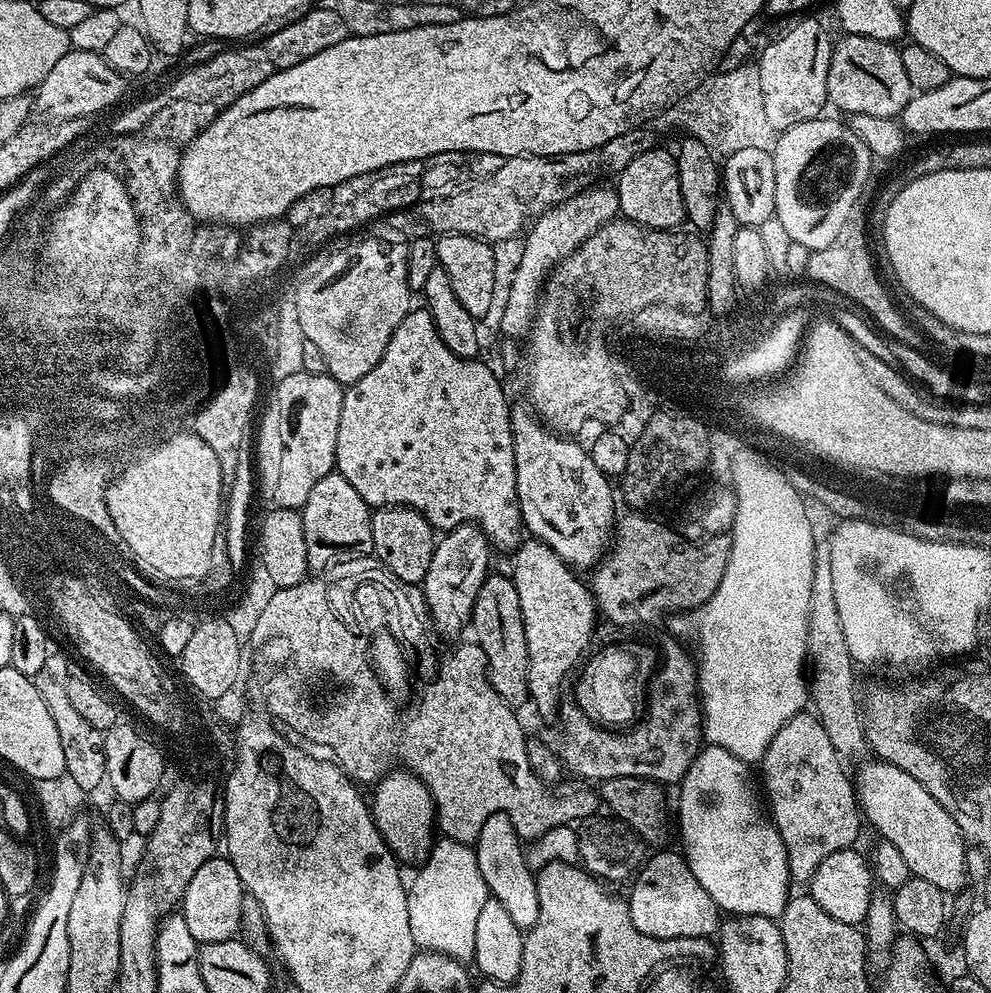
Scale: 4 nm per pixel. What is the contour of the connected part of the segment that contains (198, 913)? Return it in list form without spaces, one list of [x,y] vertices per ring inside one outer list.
[[[217,854],[198,866],[194,878],[190,878],[190,886],[186,886],[178,912],[199,945],[235,940],[242,928],[240,906],[245,896],[244,883],[242,878],[238,878],[238,870],[234,870],[227,855]]]

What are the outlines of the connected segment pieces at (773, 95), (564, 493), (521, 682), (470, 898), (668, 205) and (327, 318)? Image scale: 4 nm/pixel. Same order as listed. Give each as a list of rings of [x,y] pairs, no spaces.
[[[800,18],[789,32],[781,34],[777,40],[772,40],[758,54],[759,68],[761,72],[762,101],[766,110],[766,118],[770,120],[770,126],[777,130],[783,130],[790,126],[798,126],[798,122],[817,119],[820,112],[828,104],[828,91],[826,90],[826,78],[830,74],[830,58],[832,57],[833,37],[828,37],[828,32],[816,20],[812,18]]]
[[[522,402],[516,408],[511,409],[512,417],[512,437],[514,438],[514,466],[516,467],[516,489],[518,490],[518,506],[520,507],[520,518],[523,527],[526,529],[527,535],[534,540],[540,540],[546,546],[550,546],[550,550],[554,550],[554,554],[558,554],[558,558],[562,558],[564,563],[571,566],[573,569],[581,570],[580,568],[588,568],[587,570],[595,569],[596,565],[604,559],[609,547],[610,537],[614,532],[614,521],[617,519],[618,511],[616,512],[616,500],[612,497],[613,481],[606,474],[602,474],[602,470],[598,470],[598,466],[594,466],[594,458],[591,451],[587,447],[584,448],[580,444],[575,444],[572,440],[567,440],[567,435],[557,434],[553,429],[545,426],[542,423],[541,417],[531,413],[529,405]]]
[[[490,574],[482,582],[482,590],[478,590],[478,598],[474,602],[472,619],[470,621],[470,632],[473,632],[475,643],[479,644],[485,652],[488,663],[488,678],[492,683],[492,689],[500,695],[511,708],[523,709],[525,703],[529,703],[528,695],[528,663],[530,654],[528,653],[528,643],[526,642],[526,626],[522,618],[522,602],[518,602],[518,590],[514,586],[511,575],[496,576]]]
[[[440,838],[433,843],[426,863],[416,881],[407,885],[410,934],[414,934],[417,949],[441,952],[461,962],[471,961],[478,913],[490,899],[475,851],[456,840]]]
[[[655,146],[648,152],[638,154],[638,158],[634,158],[634,162],[630,162],[630,166],[626,166],[618,174],[616,190],[621,196],[619,215],[644,228],[679,229],[685,223],[686,217],[682,202],[682,186],[678,186],[678,166],[675,155],[671,151],[663,152],[662,149],[664,148]]]
[[[375,239],[360,240],[349,248],[338,249],[309,280],[301,282],[294,298],[304,339],[318,346],[319,353],[325,358],[327,375],[342,386],[358,382],[358,378],[366,378],[366,374],[378,366],[394,330],[398,330],[398,322],[402,322],[414,307],[414,293],[406,278],[408,244],[389,244],[383,239]]]

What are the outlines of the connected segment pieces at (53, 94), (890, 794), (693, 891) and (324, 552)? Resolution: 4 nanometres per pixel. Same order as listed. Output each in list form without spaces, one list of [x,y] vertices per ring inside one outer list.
[[[69,50],[62,58],[58,58],[58,62],[54,62],[54,66],[50,69],[50,74],[46,74],[46,78],[42,78],[39,82],[38,87],[34,92],[34,112],[38,117],[41,116],[41,121],[44,122],[59,122],[61,120],[84,120],[85,118],[89,118],[88,116],[92,116],[95,112],[104,112],[107,110],[111,104],[119,105],[121,101],[120,99],[124,96],[124,84],[126,84],[125,77],[121,76],[119,72],[114,71],[113,68],[109,66],[108,63],[105,62],[103,55],[99,52],[77,52],[75,50]]]
[[[875,762],[866,765],[854,776],[856,799],[862,809],[862,816],[876,827],[876,836],[881,840],[890,842],[906,858],[906,866],[912,876],[922,878],[926,882],[934,882],[946,894],[956,892],[964,884],[964,848],[966,841],[962,830],[958,830],[958,822],[946,814],[944,807],[918,782],[918,778],[910,778],[906,770],[898,770],[898,766]]]
[[[679,851],[656,852],[652,857],[649,855],[635,873],[631,884],[632,893],[626,896],[626,915],[634,918],[634,926],[638,926],[642,934],[669,940],[699,936],[712,938],[719,933],[722,913],[710,894],[698,886],[698,878],[694,878],[688,869],[688,861]]]
[[[335,470],[326,474],[326,478],[322,478],[314,485],[314,490],[310,490],[310,498],[306,498],[300,517],[302,534],[306,534],[306,562],[309,569],[324,570],[341,560],[367,556],[372,552],[370,506],[362,494],[358,494],[358,490],[354,490],[354,486],[350,486],[350,482],[346,482],[346,478]]]

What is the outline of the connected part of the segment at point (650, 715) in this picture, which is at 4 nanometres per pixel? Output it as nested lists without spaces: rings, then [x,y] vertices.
[[[680,644],[665,646],[664,661],[661,664],[659,661],[658,671],[650,684],[646,711],[639,723],[627,731],[601,728],[599,724],[587,720],[574,702],[559,705],[559,720],[560,732],[564,735],[559,749],[560,759],[571,775],[573,772],[584,779],[581,781],[603,782],[637,776],[655,780],[664,786],[679,785],[702,747],[702,713],[693,653],[689,649],[687,652]]]

